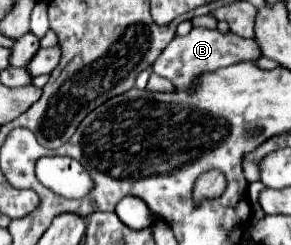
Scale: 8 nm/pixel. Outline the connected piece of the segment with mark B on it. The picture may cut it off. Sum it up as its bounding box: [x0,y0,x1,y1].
[152,29,260,89]

